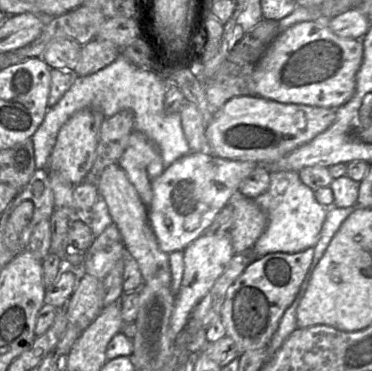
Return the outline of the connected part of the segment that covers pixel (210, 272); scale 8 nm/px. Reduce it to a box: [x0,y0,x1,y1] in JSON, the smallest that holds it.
[169,234,235,341]

